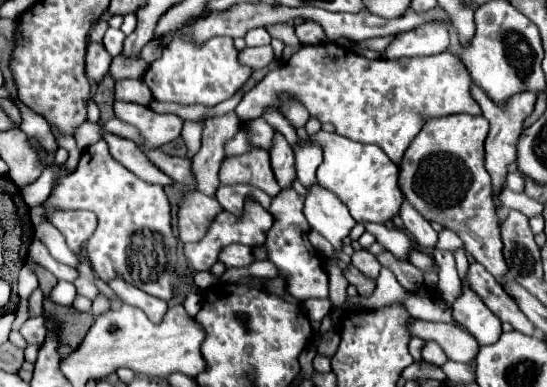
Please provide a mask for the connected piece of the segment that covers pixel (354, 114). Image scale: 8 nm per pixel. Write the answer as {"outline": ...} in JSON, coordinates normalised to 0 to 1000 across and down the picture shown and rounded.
{"outline":[[[594,109],[587,119],[554,119],[525,165],[495,181],[444,248],[430,295],[441,305],[473,305],[488,279],[514,284],[514,248],[528,248],[554,269],[569,305],[590,320],[605,315],[616,346],[667,372],[689,372],[718,419],[729,419],[777,305],[835,289],[879,295],[876,269],[857,238],[861,217],[850,165],[824,134],[773,150],[671,155],[649,134],[634,134],[623,114]]]}

